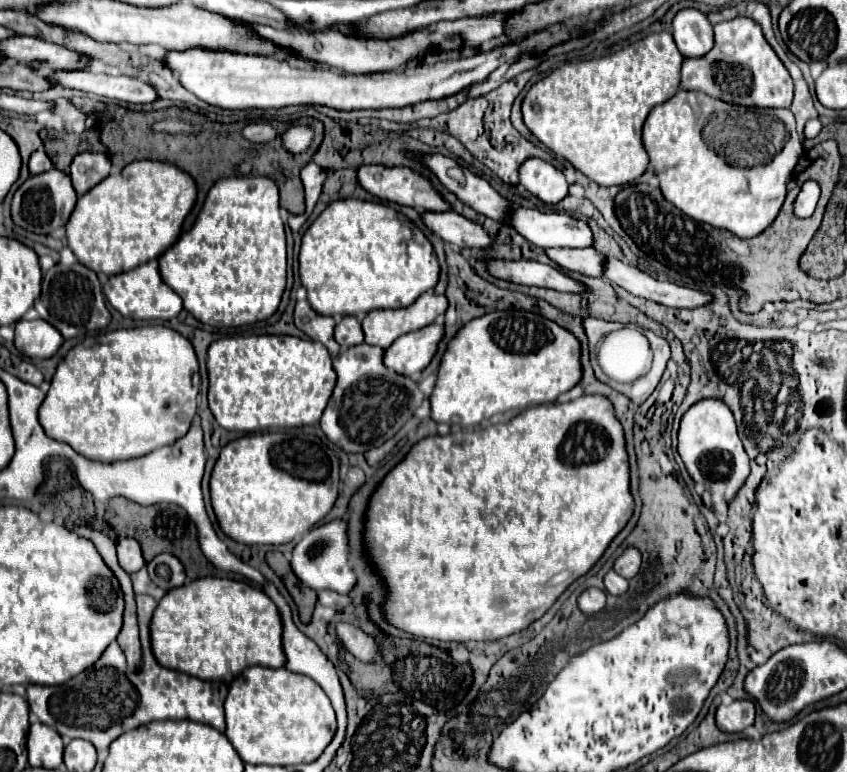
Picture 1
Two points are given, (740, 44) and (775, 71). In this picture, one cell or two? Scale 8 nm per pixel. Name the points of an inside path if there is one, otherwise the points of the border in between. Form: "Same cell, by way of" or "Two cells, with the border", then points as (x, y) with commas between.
Same cell, by way of (763, 65)

